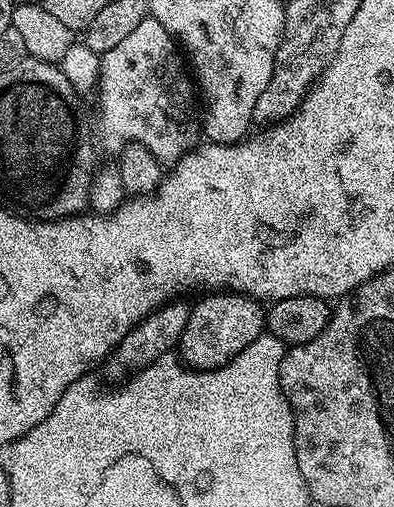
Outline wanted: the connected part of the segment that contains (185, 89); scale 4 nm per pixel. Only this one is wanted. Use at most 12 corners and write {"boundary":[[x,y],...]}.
{"boundary":[[150,17],[103,56],[105,128],[172,165],[203,135],[173,36]]}

